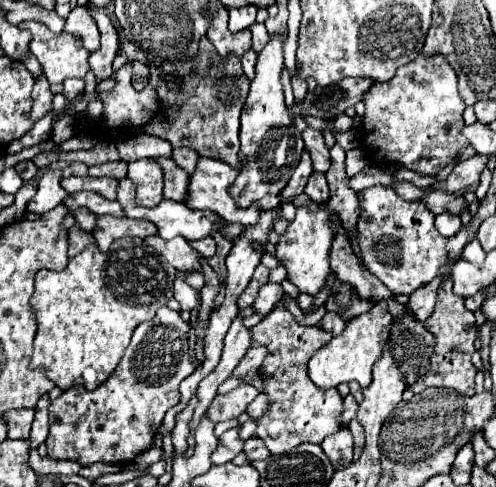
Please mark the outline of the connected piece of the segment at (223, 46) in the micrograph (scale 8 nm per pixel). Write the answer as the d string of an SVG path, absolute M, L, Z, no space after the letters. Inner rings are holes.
M219 1L208 2L208 10L204 10L210 18L210 28L208 28L208 38L214 44L218 56L226 58L228 54L236 54L239 58L244 56L244 52L250 48L252 34L249 29L242 32L232 33L228 30L228 9L224 8Z

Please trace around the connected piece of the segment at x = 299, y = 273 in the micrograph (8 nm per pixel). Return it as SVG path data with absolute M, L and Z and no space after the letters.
M326 206L320 210L308 210L308 208L296 208L294 222L288 224L288 232L280 238L276 246L276 256L280 264L288 272L288 280L304 294L316 296L330 274L330 262L328 262L328 248L334 240L334 226L330 224L330 212Z

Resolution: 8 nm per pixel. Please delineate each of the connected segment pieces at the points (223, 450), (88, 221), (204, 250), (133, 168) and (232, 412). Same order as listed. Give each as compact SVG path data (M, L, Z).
M238 428L226 430L218 440L220 440L218 442L218 448L216 448L216 452L212 452L212 458L210 458L212 464L226 464L236 454L240 454L242 448L244 448L244 442L238 436Z
M74 210L72 216L76 218L76 224L80 226L80 230L84 232L92 232L94 224L96 224L96 216L90 210Z
M204 238L204 240L192 242L192 248L198 250L204 258L210 258L210 256L214 256L214 252L216 252L216 242L214 242L212 238Z
M150 158L130 162L128 178L136 184L136 204L154 208L162 202L162 172L156 162Z
M242 384L236 390L224 394L224 396L216 396L210 404L210 408L206 410L206 416L216 424L222 420L230 420L230 418L238 418L242 412L246 412L246 406L258 396L258 390L254 386Z

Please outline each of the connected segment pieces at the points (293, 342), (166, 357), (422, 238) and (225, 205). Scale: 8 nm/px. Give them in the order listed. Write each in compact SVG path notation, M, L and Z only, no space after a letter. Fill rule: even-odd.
M280 304L272 314L268 314L260 324L252 328L250 346L264 346L268 350L262 362L262 394L268 396L270 408L260 416L256 438L262 438L270 454L284 454L304 442L320 444L328 434L336 434L342 428L340 414L344 410L338 390L320 390L308 378L308 360L318 348L328 344L332 334L320 330L318 326L302 326L296 318Z
M168 306L160 308L152 320L140 324L134 330L132 342L126 348L118 368L104 384L100 384L96 390L84 390L82 386L68 388L56 400L52 400L48 408L50 412L50 434L46 438L48 456L56 460L76 460L82 466L90 466L96 462L130 464L138 454L146 452L154 442L154 436L164 420L166 410L180 402L178 392L180 382L196 370L190 358L188 330L190 324L180 318L180 312L170 310Z
M372 186L358 194L360 200L360 218L358 218L358 244L364 254L364 266L370 274L374 274L384 286L388 286L394 294L412 294L416 288L428 284L438 268L446 262L446 238L434 226L434 214L420 202L408 202L400 198L392 188Z
M198 158L194 172L190 174L190 182L188 182L188 202L184 202L188 208L192 210L210 210L214 214L220 214L220 218L228 220L228 222L240 222L242 226L252 226L258 222L260 216L260 208L258 204L252 204L246 210L240 210L234 202L234 198L228 194L228 186L236 180L238 170L234 170L232 166L220 162L220 160L212 160L212 158Z

